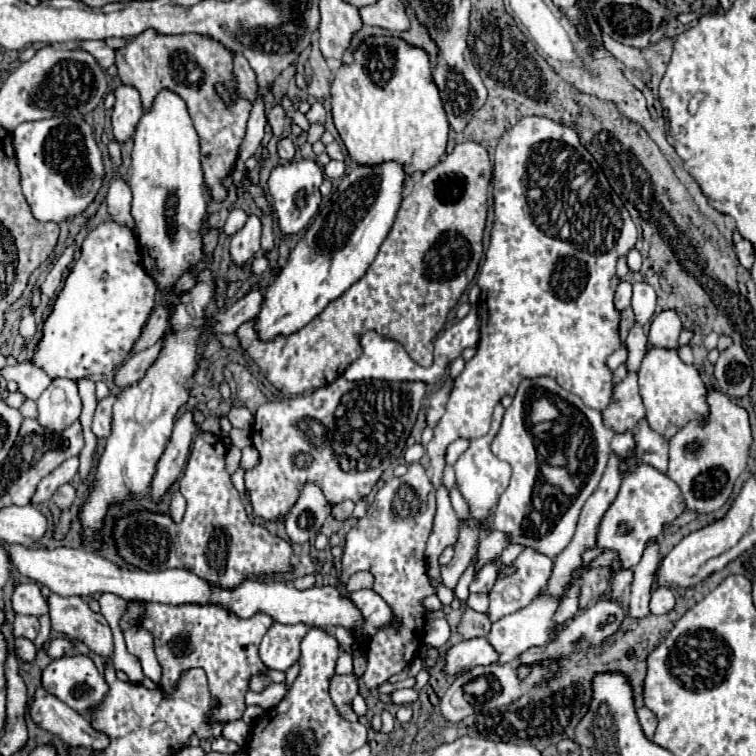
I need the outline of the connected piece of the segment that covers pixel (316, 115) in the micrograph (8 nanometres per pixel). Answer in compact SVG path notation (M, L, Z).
M315 101L305 117L307 117L309 123L325 123L325 109L323 109L323 105L319 101Z

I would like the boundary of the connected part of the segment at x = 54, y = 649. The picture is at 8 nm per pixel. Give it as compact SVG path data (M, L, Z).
M57 637L57 639L51 639L49 645L47 645L47 655L51 659L59 659L63 655L67 655L71 651L71 641L65 639L65 637Z

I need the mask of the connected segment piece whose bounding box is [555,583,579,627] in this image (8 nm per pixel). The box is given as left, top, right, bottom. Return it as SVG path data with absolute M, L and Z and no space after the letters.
M575 583L575 585L571 587L571 593L563 599L559 611L555 613L555 621L557 621L561 627L579 613L579 607L577 607L577 585L579 585L579 583Z

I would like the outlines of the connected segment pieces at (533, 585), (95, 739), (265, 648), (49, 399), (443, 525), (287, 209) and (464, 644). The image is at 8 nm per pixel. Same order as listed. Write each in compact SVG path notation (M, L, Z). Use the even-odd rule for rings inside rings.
M523 549L511 567L513 571L497 579L489 593L491 621L497 621L529 605L529 601L533 601L533 597L547 585L553 561L541 553L535 553L533 549Z
M37 689L35 701L29 709L33 721L57 735L71 747L85 747L91 751L103 751L109 745L109 737L97 729L93 729L91 721L57 697L45 693L45 689Z
M273 623L259 645L259 657L269 669L287 671L299 659L299 645L307 633L305 625Z
M53 379L37 399L39 423L49 431L63 431L81 415L81 399L77 383L69 379Z
M445 485L437 489L437 515L433 523L433 535L429 537L425 549L425 561L428 565L428 574L438 583L442 583L440 576L439 556L448 546L457 541L457 515L449 501L449 491Z
M293 161L287 165L279 165L271 171L269 177L269 193L273 197L273 209L277 215L277 223L283 235L297 235L309 223L309 219L317 213L321 203L321 187L323 169L315 161Z
M479 637L461 641L451 647L445 657L445 671L449 675L461 675L477 665L493 665L497 661L499 653L495 651L495 647L485 637Z

